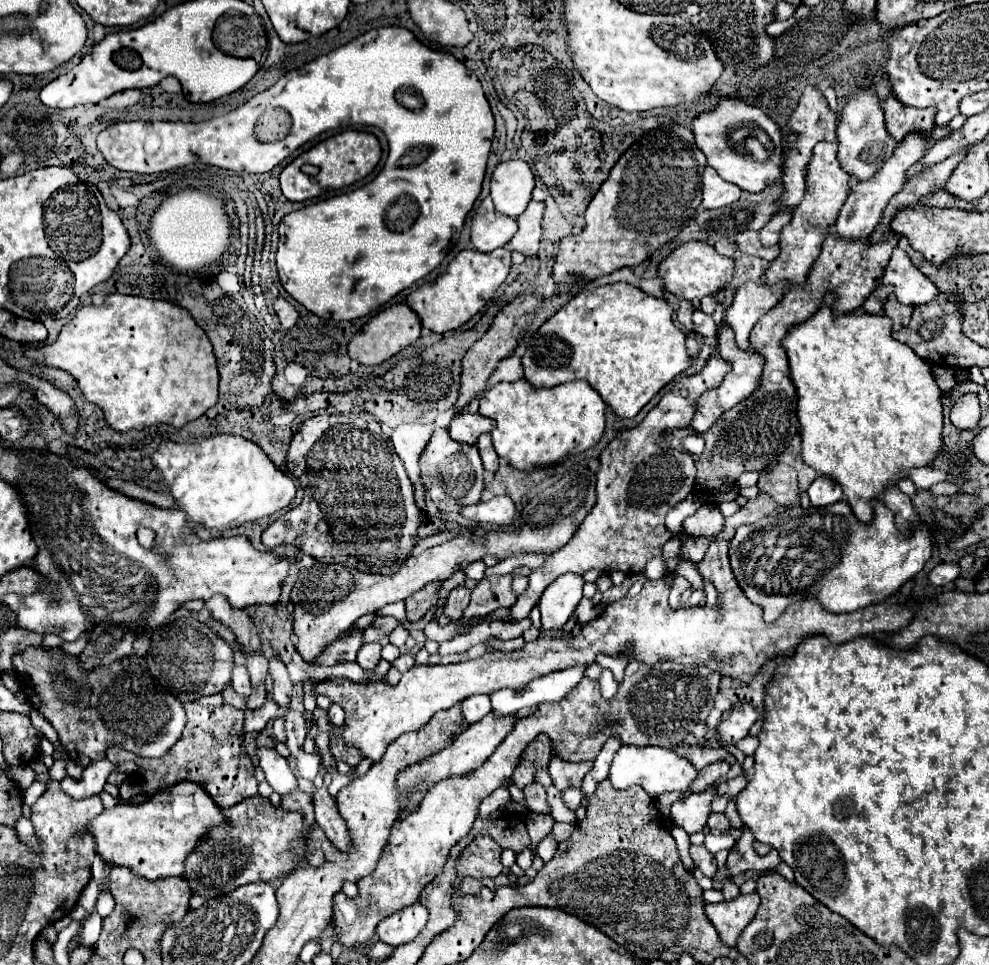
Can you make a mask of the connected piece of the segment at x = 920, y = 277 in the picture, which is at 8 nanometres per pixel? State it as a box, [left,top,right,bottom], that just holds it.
[882,248,940,304]

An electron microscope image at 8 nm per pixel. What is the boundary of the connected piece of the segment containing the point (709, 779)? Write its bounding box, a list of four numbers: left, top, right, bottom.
[690,762,730,792]

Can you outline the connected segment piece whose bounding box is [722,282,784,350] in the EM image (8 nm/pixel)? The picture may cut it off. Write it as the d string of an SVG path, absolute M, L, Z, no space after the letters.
M748 282L736 292L732 306L722 316L722 322L734 330L734 340L740 350L750 348L748 336L754 324L782 300L784 288L776 288L776 292L778 294L774 294L766 284L756 282Z

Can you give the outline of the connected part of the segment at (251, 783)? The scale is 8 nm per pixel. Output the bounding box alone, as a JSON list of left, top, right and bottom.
[106,702,258,808]

